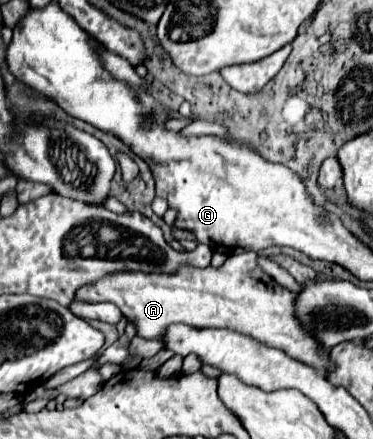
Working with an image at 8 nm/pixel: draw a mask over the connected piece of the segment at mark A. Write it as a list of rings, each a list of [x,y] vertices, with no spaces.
[[[257,253],[229,255],[219,267],[179,267],[173,275],[145,275],[141,271],[125,271],[117,275],[105,275],[89,287],[80,287],[74,300],[89,303],[109,301],[115,303],[125,319],[135,325],[137,337],[163,339],[165,329],[171,323],[185,323],[197,329],[203,327],[225,327],[251,335],[261,343],[285,351],[291,359],[331,373],[335,363],[329,355],[319,353],[319,345],[305,331],[295,317],[297,293],[281,287],[271,275],[257,265]]]

